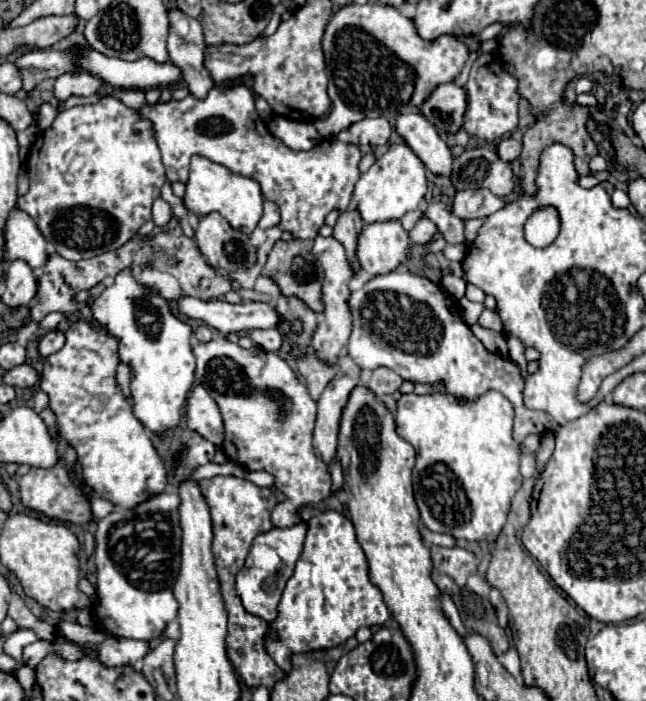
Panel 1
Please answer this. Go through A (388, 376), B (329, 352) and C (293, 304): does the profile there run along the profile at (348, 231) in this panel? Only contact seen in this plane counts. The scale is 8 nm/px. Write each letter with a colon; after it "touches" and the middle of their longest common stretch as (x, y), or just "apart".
A: apart
B: touches (345, 253)
C: apart

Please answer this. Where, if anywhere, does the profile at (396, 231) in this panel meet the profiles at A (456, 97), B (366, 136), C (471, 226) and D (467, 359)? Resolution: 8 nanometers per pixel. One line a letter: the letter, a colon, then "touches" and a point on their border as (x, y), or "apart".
A: apart
B: apart
C: apart
D: touches (387, 272)

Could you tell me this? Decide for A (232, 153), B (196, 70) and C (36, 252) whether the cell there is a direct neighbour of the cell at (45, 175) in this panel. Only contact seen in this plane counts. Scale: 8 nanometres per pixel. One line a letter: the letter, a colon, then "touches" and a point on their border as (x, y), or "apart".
A: touches (156, 142)
B: apart
C: touches (34, 222)

